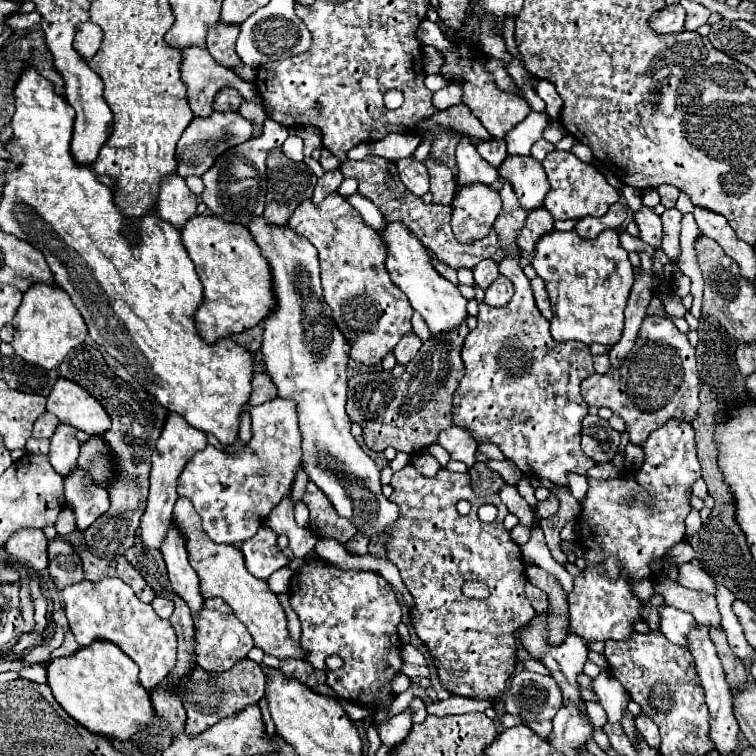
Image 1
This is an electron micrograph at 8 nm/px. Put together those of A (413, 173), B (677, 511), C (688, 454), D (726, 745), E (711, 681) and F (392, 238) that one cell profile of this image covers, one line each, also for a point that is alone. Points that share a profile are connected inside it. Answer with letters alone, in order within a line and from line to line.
A
B C
D E
F

